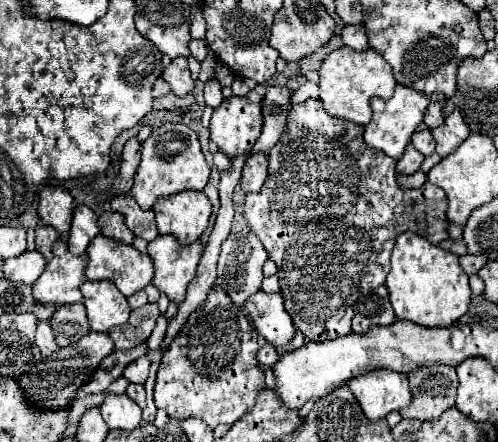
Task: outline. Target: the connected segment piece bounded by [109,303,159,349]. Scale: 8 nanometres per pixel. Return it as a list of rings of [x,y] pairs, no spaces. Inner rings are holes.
[[[147,303],[139,309],[133,309],[129,321],[125,325],[113,327],[109,331],[109,337],[115,341],[117,349],[131,349],[149,339],[153,327],[155,327],[157,315],[159,315],[157,303]]]

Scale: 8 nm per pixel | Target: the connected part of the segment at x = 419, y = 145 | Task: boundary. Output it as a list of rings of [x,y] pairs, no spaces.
[[[425,129],[425,131],[417,131],[413,137],[411,137],[411,143],[415,145],[415,149],[419,149],[425,157],[431,155],[431,131]]]

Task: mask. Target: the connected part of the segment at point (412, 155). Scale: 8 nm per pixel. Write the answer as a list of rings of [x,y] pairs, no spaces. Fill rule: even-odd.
[[[409,143],[409,145],[405,147],[403,157],[397,161],[397,173],[405,173],[405,175],[415,173],[415,171],[419,169],[419,165],[421,165],[423,159],[425,159],[425,157],[423,157],[419,151],[415,151],[415,149],[411,147],[411,143]]]

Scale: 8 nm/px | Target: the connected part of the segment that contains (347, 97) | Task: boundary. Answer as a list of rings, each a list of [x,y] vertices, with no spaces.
[[[339,47],[335,51],[331,51],[325,59],[323,65],[319,69],[319,87],[321,87],[321,95],[319,99],[323,101],[325,109],[335,115],[341,117],[345,121],[357,123],[357,125],[367,125],[371,121],[371,107],[369,101],[371,97],[391,97],[393,89],[395,89],[395,77],[391,75],[391,67],[387,67],[387,63],[383,61],[383,57],[377,51],[351,51],[351,47]]]

